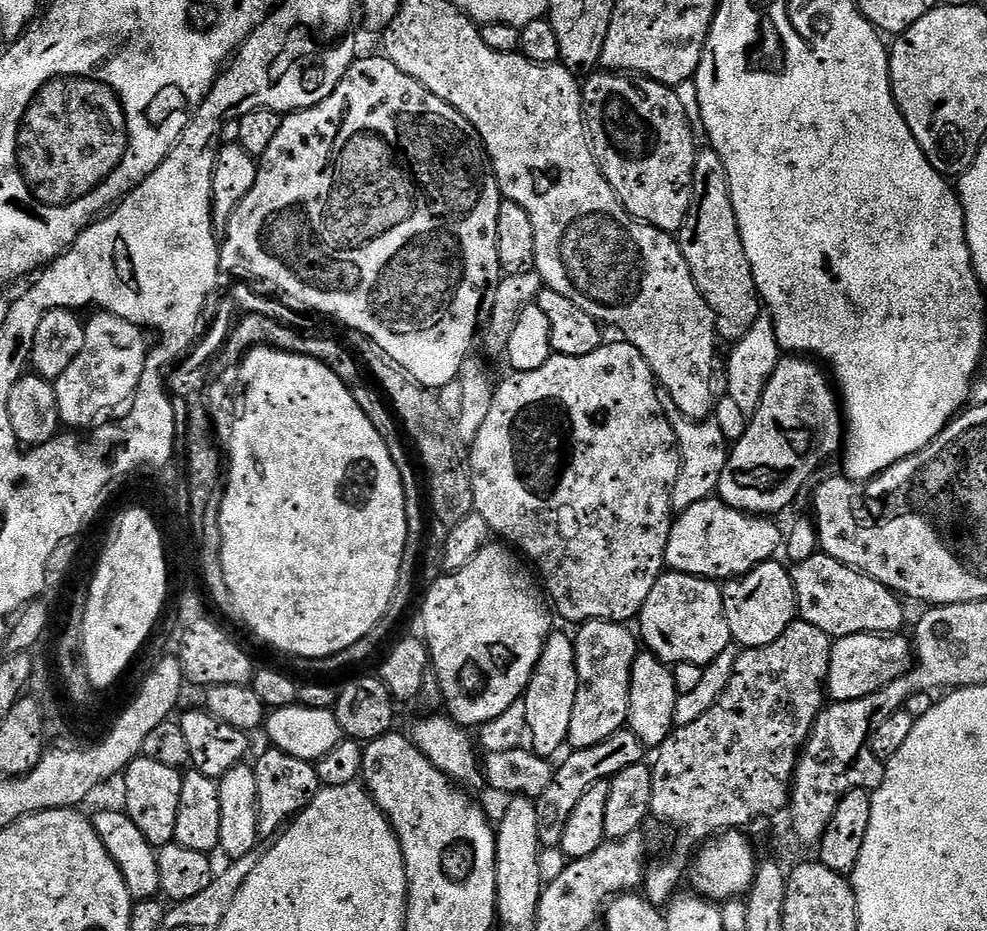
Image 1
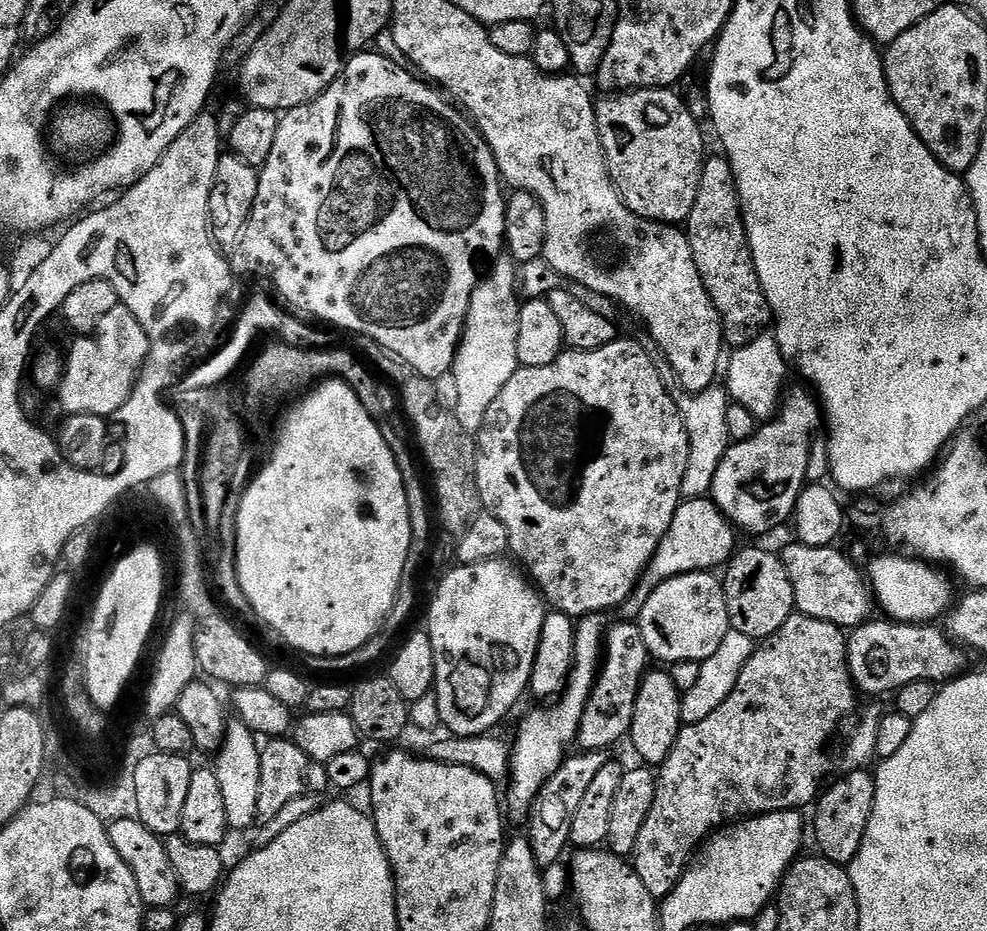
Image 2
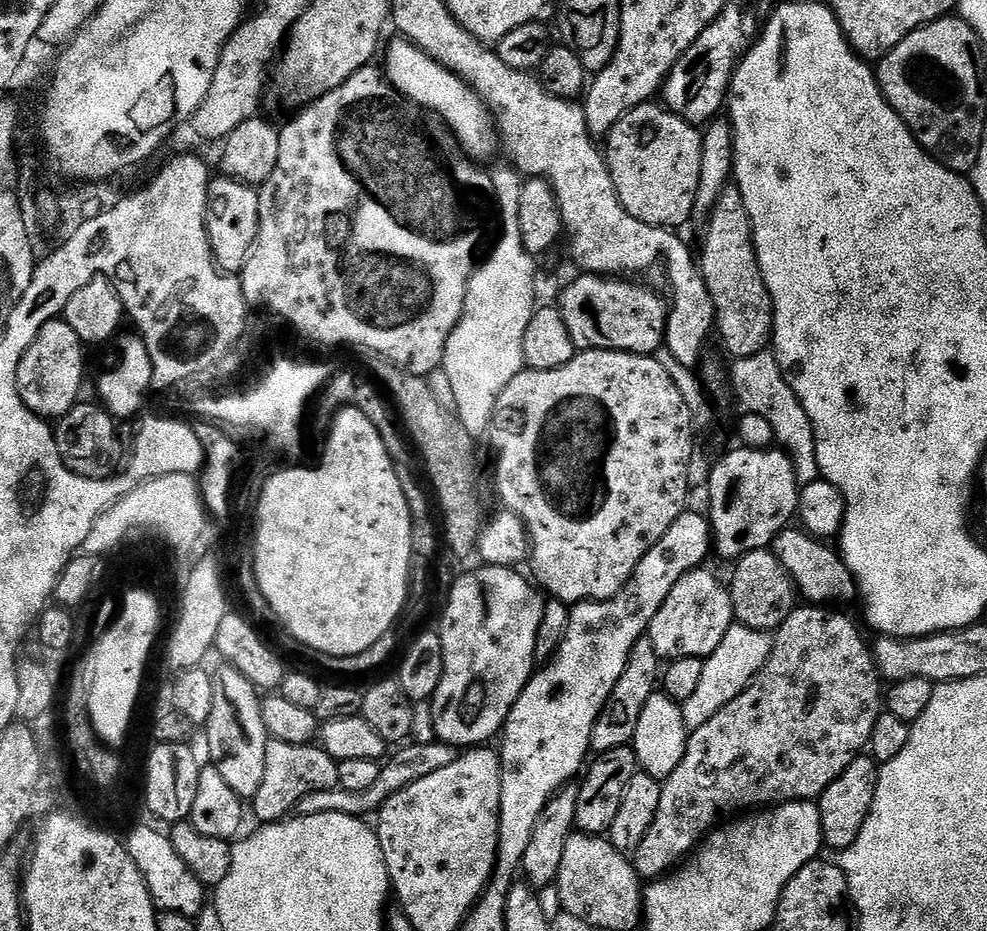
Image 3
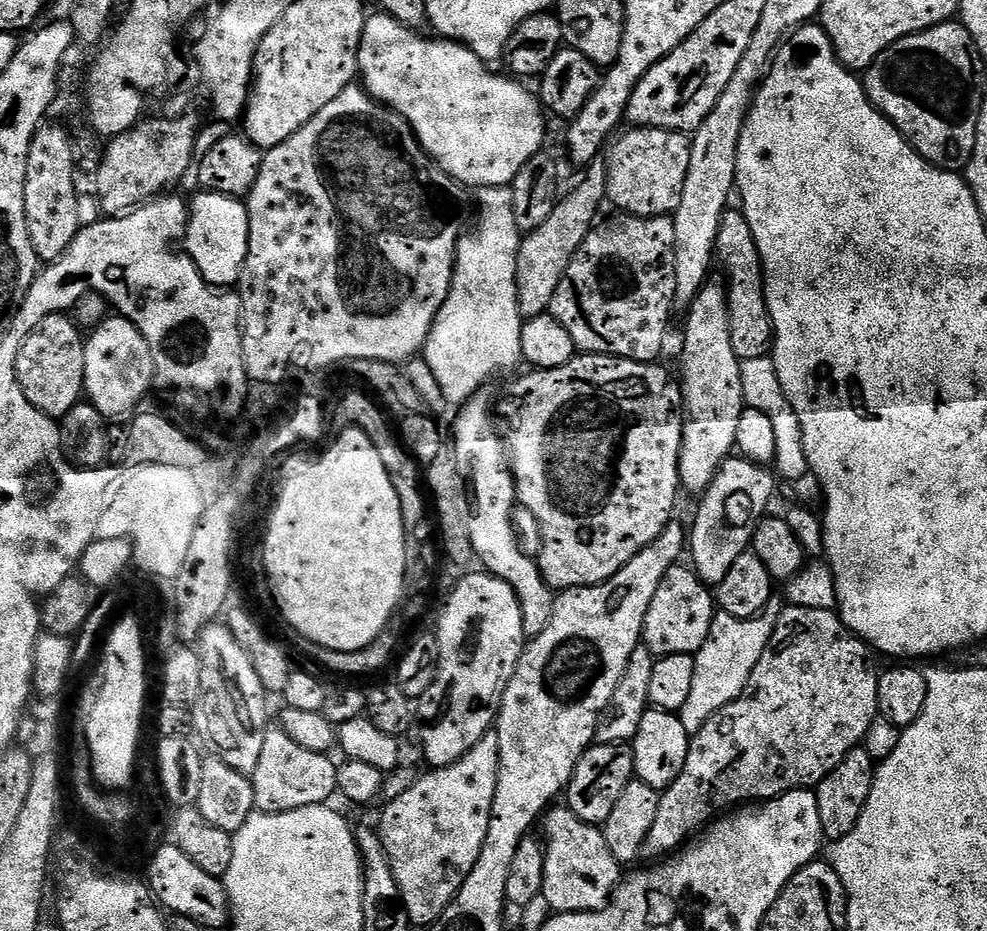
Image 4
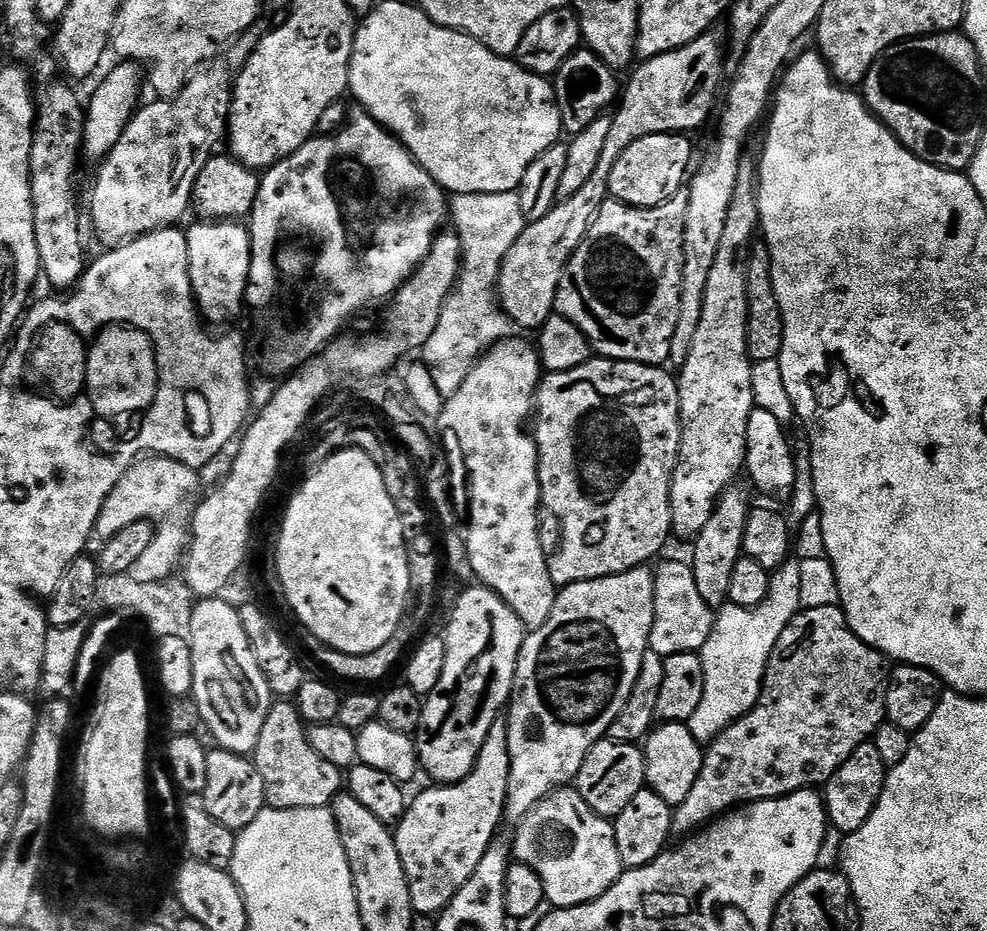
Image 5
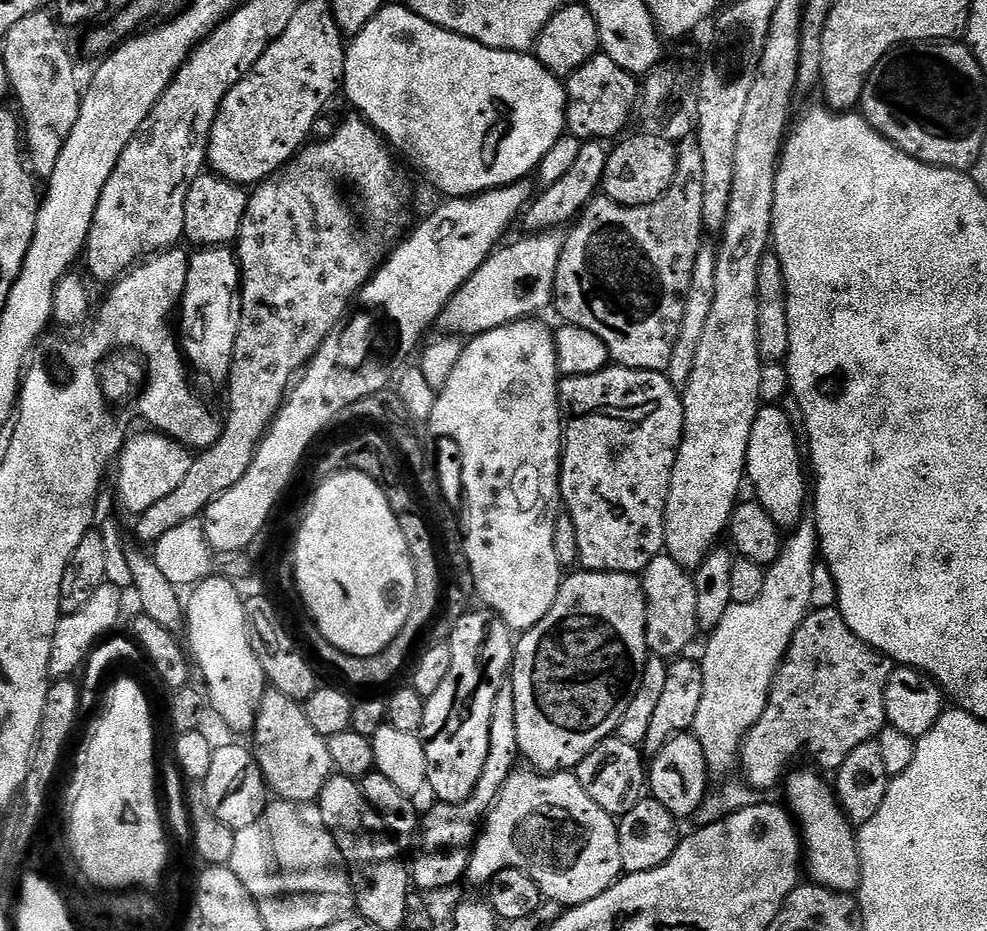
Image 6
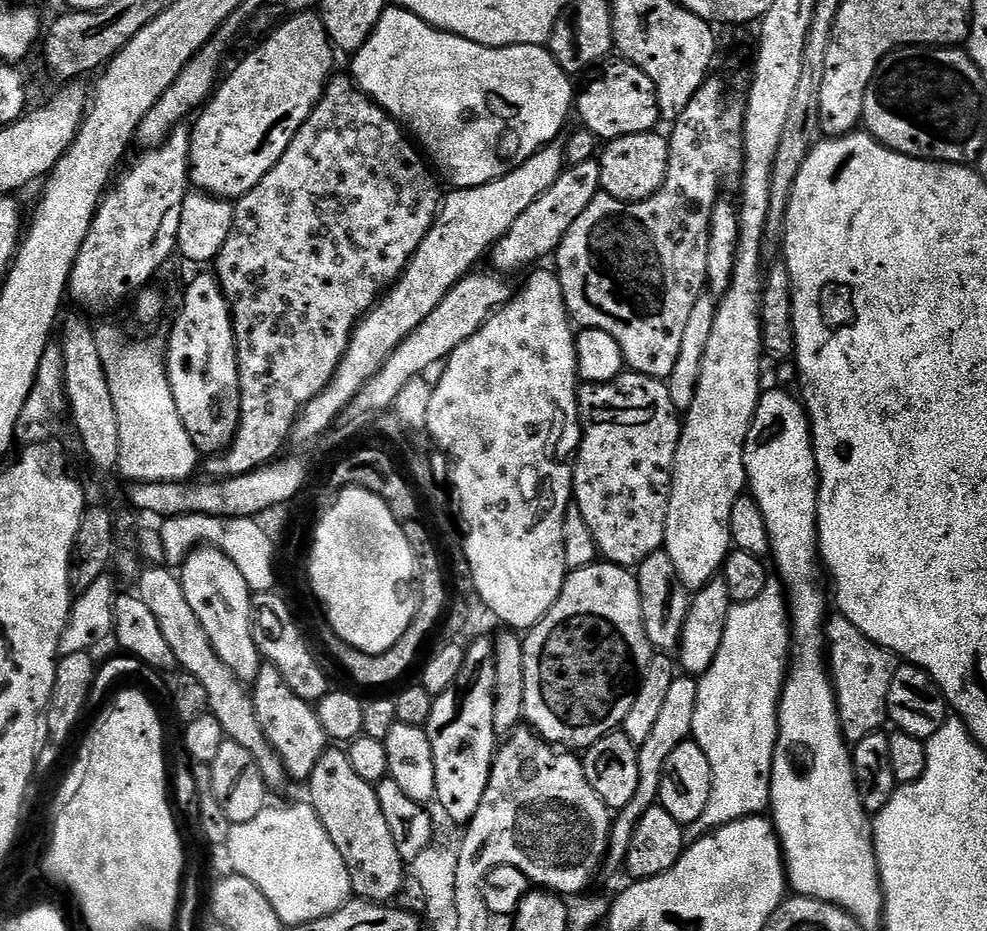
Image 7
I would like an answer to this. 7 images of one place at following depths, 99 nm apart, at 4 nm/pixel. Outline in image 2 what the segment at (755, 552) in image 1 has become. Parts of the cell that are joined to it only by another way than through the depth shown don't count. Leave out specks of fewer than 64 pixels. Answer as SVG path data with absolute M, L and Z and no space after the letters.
M685 499L674 514L674 522L670 522L670 530L666 530L666 538L662 538L654 558L648 563L648 569L633 590L632 597L623 604L622 612L628 615L625 617L639 617L646 598L650 598L653 590L670 578L691 572L712 572L723 569L737 551L736 536L738 537L737 529L720 513L720 508L712 499Z

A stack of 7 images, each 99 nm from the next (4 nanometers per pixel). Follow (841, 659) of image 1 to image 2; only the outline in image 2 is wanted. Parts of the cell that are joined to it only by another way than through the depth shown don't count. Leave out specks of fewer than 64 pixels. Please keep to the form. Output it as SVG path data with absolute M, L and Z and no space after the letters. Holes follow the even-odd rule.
M891 618L869 619L848 636L847 658L852 682L861 693L894 694L906 682L947 682L965 675L969 667L965 649L943 627L932 622L902 624ZM940 627L940 628L936 628ZM965 667L965 668L964 668Z

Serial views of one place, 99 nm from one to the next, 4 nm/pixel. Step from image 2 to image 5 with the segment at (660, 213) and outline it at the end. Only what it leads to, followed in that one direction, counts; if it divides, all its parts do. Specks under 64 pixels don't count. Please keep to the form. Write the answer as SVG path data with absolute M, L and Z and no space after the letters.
M659 132L638 138L638 142L626 146L626 150L622 150L622 158L618 158L618 162L614 162L614 170L610 170L609 197L632 208L653 208L674 198L685 187L693 167L692 144L688 140L691 139L684 134Z

